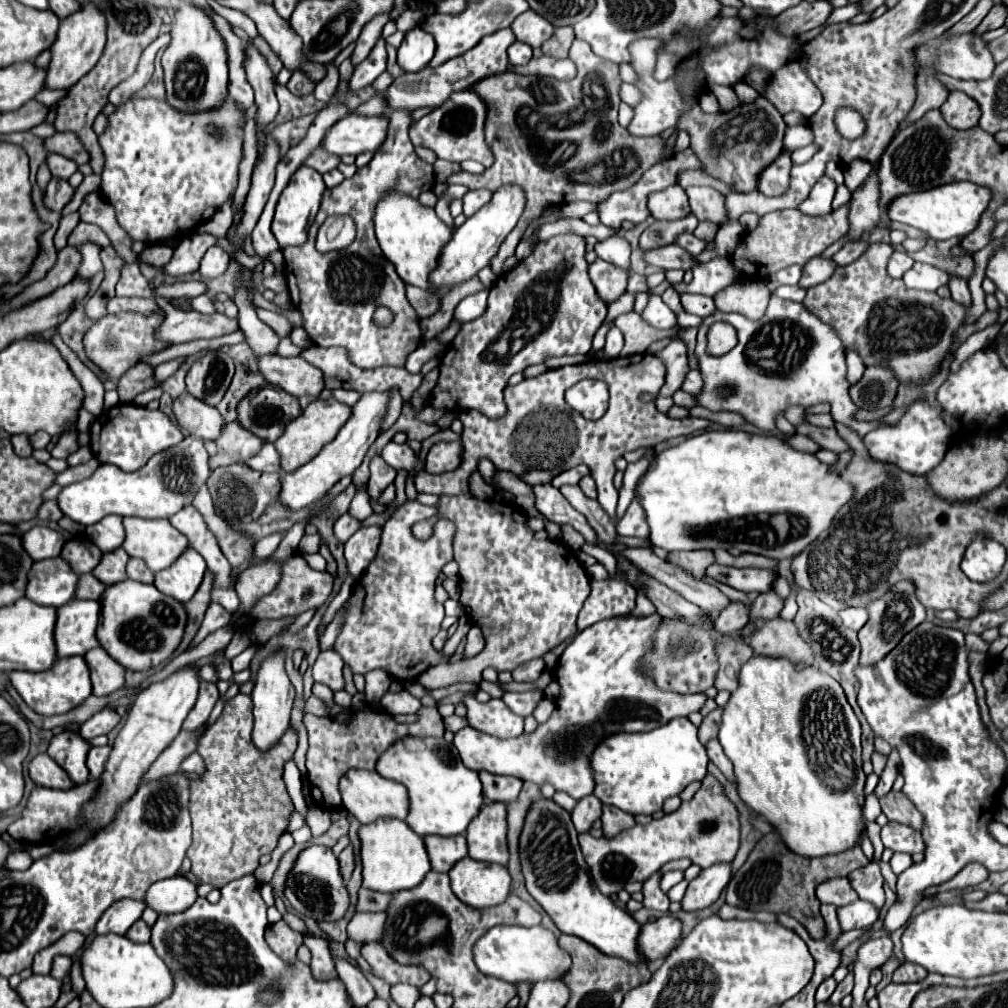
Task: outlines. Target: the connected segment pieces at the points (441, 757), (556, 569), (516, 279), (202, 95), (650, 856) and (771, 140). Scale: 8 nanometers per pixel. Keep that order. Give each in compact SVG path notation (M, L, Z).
M407 736L403 740L395 742L393 746L389 746L379 756L379 762L377 762L375 768L385 778L401 782L407 788L407 794L409 794L409 814L407 814L405 822L419 836L429 836L429 834L457 836L457 834L463 834L467 830L469 822L479 814L479 808L483 804L481 780L479 780L477 772L475 770L467 770L467 766L463 766L463 762L459 758L455 746L447 744L443 738L411 738L411 736Z
M441 496L441 502L437 506L439 516L449 518L457 526L457 534L453 540L455 548L455 562L459 564L459 590L461 598L459 602L463 608L467 608L469 618L483 628L485 636L485 648L473 658L458 660L455 663L442 663L433 666L419 678L419 682L425 688L443 688L455 682L481 682L481 672L485 668L501 670L513 670L519 664L525 664L527 660L541 658L545 652L557 648L561 642L573 638L577 634L577 614L583 608L583 602L589 594L589 578L579 564L579 560L571 554L569 548L561 542L549 542L549 540L535 540L533 532L527 526L527 516L517 510L509 502L495 502L495 500L479 500L479 498L467 498L467 496Z
M565 234L539 242L531 256L521 260L491 286L487 312L481 318L463 324L461 332L453 340L453 346L449 346L451 352L445 352L439 364L439 380L427 398L427 406L435 410L479 410L489 418L503 416L503 388L515 372L523 372L527 366L541 364L547 356L587 354L605 316L607 306L599 298L595 286L589 282L585 240L575 234Z
M187 2L179 4L179 10L171 28L171 44L163 52L161 64L165 70L165 88L167 102L179 112L203 112L223 106L227 98L227 50L225 42L215 30L209 16L189 6Z
M707 774L697 794L689 802L681 802L675 812L665 814L659 820L651 820L649 824L635 824L613 840L581 834L579 846L581 852L585 852L595 886L605 896L613 896L621 892L627 882L645 882L653 872L671 860L691 858L691 862L701 868L731 862L739 848L739 814L737 808L723 796L721 784Z
M695 84L695 106L691 106L691 110L679 118L679 130L687 130L693 136L691 148L703 162L707 174L735 186L739 192L751 192L757 188L759 172L769 166L783 150L783 116L763 96L751 104L741 104L723 114L705 114L699 108L699 96L703 90L705 86L699 88Z

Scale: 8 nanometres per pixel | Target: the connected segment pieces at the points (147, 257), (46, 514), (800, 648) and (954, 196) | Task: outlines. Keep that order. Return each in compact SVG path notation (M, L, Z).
M153 244L153 246L147 246L147 248L139 254L139 260L161 268L161 266L165 266L165 264L171 260L171 256L173 256L173 250L171 250L171 248L161 246L161 244Z
M47 500L41 508L39 508L39 518L41 520L59 520L63 516L63 512L57 506L57 500Z
M773 618L757 622L757 632L745 640L757 656L787 658L803 670L803 666L815 666L811 646L797 634L793 622Z
M951 182L931 190L921 190L915 194L893 198L891 208L887 208L885 214L893 222L901 222L927 232L933 240L947 240L947 238L961 238L973 232L989 202L991 190L987 186L979 186L973 182Z

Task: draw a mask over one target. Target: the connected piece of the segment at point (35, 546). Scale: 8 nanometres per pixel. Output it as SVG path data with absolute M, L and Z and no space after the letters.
M35 526L21 536L21 542L27 554L31 554L31 558L37 562L45 558L57 558L65 544L65 536L47 526Z

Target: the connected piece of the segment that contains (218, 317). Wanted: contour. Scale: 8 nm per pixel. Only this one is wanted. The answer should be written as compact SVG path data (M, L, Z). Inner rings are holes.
M163 306L167 318L163 326L157 330L157 340L179 344L179 342L191 342L197 338L217 338L231 334L239 330L239 324L235 318L229 318L225 314L199 314L199 312L181 312L173 310L173 306Z

